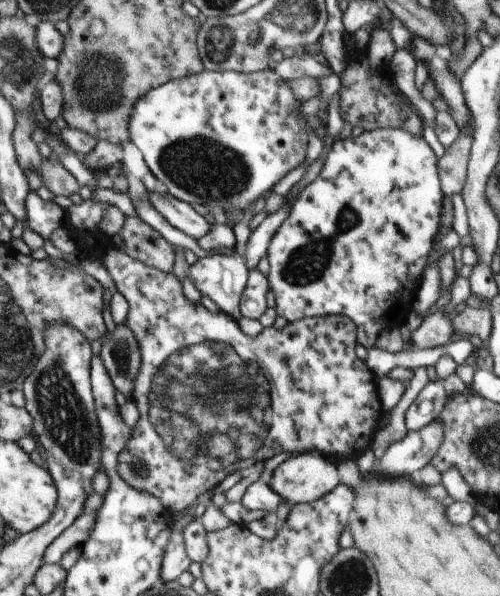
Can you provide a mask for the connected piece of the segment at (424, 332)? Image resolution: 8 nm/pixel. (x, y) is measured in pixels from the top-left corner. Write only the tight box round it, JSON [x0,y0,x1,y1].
[409,311,453,349]

